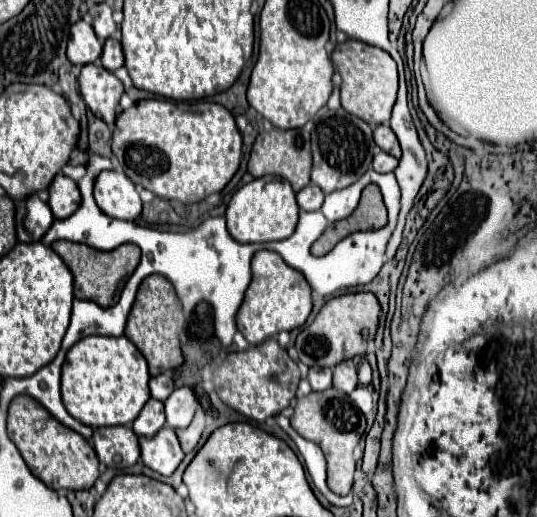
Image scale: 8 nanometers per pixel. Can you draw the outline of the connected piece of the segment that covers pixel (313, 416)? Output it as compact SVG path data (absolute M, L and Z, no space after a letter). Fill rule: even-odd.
M328 389L322 393L312 391L310 395L298 399L294 417L290 421L292 421L292 427L302 437L322 447L328 461L328 487L336 495L348 495L354 483L354 469L356 469L354 449L358 447L360 437L366 431L366 417L362 415L362 411L354 405L354 401L346 393L338 389Z

